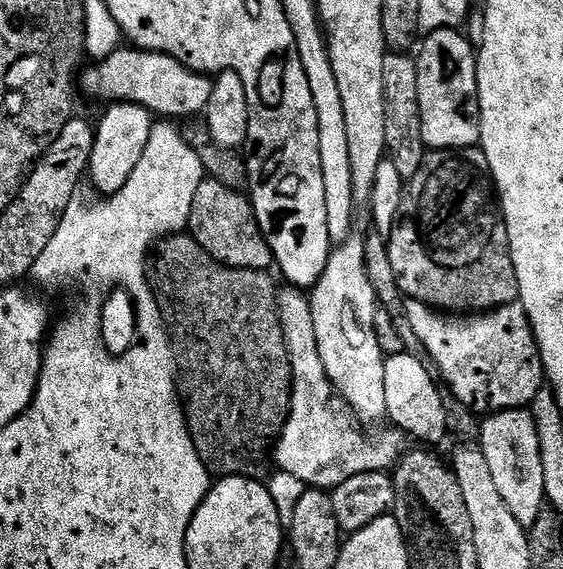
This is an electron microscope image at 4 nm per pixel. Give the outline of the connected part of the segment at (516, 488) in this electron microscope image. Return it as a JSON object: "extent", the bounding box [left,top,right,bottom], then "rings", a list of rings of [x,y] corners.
{"extent":[479,409,547,528],"rings":[[[532,409],[499,410],[482,417],[479,448],[487,459],[499,496],[503,496],[507,508],[511,508],[511,516],[515,516],[521,526],[531,528],[547,502],[543,484],[543,456]]]}

